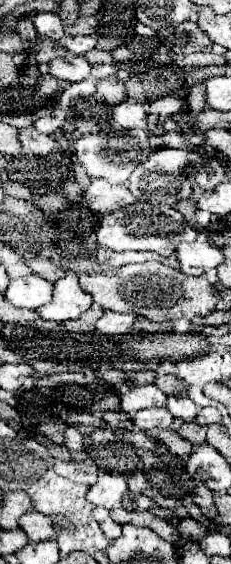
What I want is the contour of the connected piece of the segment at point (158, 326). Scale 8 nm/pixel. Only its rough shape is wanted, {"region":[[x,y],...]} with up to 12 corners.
{"region":[[140,317],[134,331],[140,333],[168,333],[172,325],[168,321],[154,323]]}

